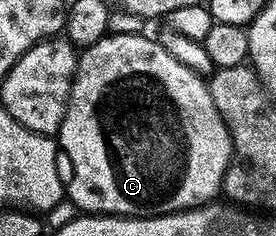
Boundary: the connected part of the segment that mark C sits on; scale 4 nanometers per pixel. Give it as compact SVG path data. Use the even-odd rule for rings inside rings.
M111 34L104 36L100 41L92 46L85 48L79 54L76 63L76 77L72 81L72 96L68 99L68 110L64 112L64 121L60 125L58 134L58 145L68 156L68 161L72 164L72 178L69 176L66 181L66 197L70 202L73 201L77 205L79 212L84 215L107 215L110 217L161 217L167 213L180 213L183 209L197 209L200 205L207 205L213 200L215 193L219 194L224 187L224 176L229 165L232 164L232 136L226 127L226 123L222 119L222 115L218 111L218 107L214 107L214 99L208 90L208 81L201 74L194 72L190 67L186 67L182 63L178 63L178 59L174 59L174 55L170 55L170 51L166 51L166 47L160 45L159 40L148 38L148 35L141 34Z

